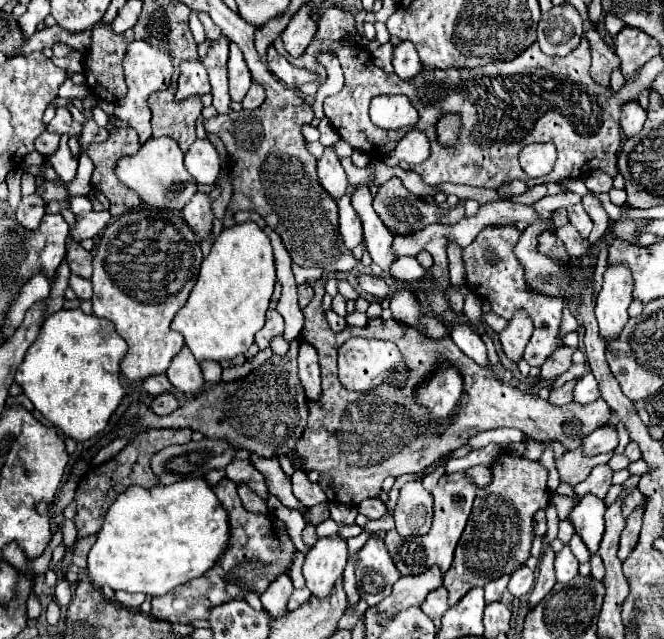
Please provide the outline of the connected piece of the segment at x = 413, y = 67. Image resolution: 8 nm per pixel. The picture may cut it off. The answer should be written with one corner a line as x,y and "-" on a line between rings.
401,42
399,46
395,46
393,68
401,80
411,80
423,70
419,56
417,56
417,50
411,42

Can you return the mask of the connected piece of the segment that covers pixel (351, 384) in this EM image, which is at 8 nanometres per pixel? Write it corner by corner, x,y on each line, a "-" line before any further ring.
349,338
339,348
339,380
347,390
355,392
367,392
377,388
385,378
387,372
396,372
393,386
403,386
406,381
407,366
401,360
401,354
397,352
397,346
393,342
385,340
365,340
365,338

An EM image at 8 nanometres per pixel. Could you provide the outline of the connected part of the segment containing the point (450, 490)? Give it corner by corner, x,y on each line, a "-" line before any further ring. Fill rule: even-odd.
463,472
457,474
445,474
437,486
431,490
435,502
433,502
433,526
427,534
423,536
411,536
411,538
403,538
399,536
395,530
389,530
385,534
385,546
397,566
397,570
401,572
401,576
417,576
427,572
433,564
439,566
439,570
445,574
451,568
453,562
453,554
455,554
455,546
461,538
461,532
467,524
467,518
471,514
471,506
473,506
473,498
475,498
475,490
477,486
465,478

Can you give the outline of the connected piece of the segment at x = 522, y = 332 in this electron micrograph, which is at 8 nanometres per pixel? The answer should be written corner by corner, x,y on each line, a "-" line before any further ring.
515,312
513,320
509,320
507,328
499,334
507,358
511,358
513,362
519,362
523,358
523,350
531,338
531,332
533,332
533,324
529,316
525,316
525,312

